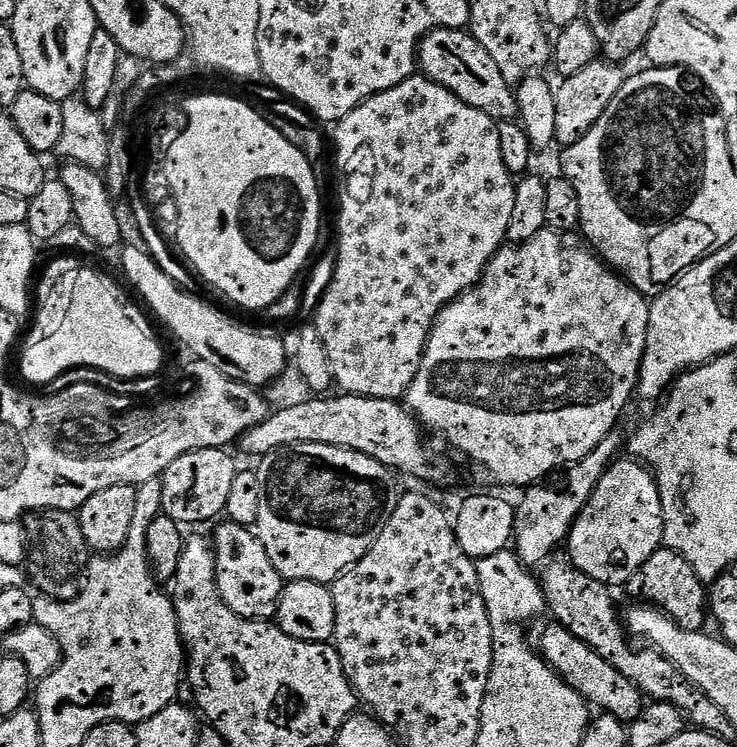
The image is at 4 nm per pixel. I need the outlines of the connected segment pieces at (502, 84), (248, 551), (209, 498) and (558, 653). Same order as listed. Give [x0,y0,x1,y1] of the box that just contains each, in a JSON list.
[[418,28,520,122],[214,522,286,621],[162,448,238,526],[538,622,644,724]]

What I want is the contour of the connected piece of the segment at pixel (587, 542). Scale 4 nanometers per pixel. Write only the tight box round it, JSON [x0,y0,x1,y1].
[566,458,664,586]

